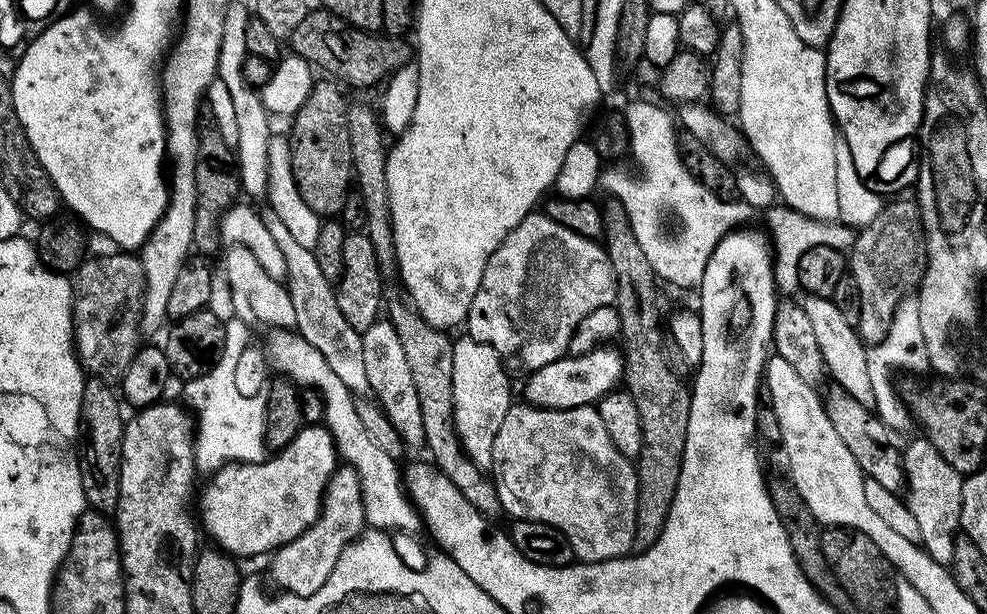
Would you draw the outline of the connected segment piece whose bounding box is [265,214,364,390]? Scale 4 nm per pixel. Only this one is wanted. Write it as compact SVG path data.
M267 215L265 221L270 235L284 256L284 280L294 305L294 328L297 335L306 339L306 342L322 354L330 370L342 379L344 385L350 390L356 389L358 382L360 384L360 374L364 370L362 334L342 318L337 291L333 285L329 285L329 277L318 268L315 251L301 247L276 215Z

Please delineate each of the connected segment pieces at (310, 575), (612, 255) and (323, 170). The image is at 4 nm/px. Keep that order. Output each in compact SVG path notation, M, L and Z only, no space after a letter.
M337 467L324 489L324 499L320 505L320 515L306 531L289 544L284 544L271 553L272 580L289 596L309 596L314 594L330 578L338 558L349 543L365 531L366 513L364 499L360 493L360 479L354 469Z
M617 202L610 204L609 208L604 208L602 212L603 239L608 240L608 261L612 263L616 275L617 293L614 306L620 312L622 340L625 340L628 346L628 352L626 350L623 353L622 380L638 406L638 418L642 422L644 435L644 445L640 448L636 464L636 476L640 479L636 503L636 538L641 545L648 546L663 530L668 521L670 506L674 502L684 457L690 388L672 373L672 368L664 357L663 344L664 338L666 342L666 336L664 332L660 333L662 318L660 322L660 300L656 297L657 276L646 262L642 246L631 232L624 208Z
M331 79L313 83L312 92L295 116L291 117L292 133L287 133L289 142L290 162L293 168L294 182L297 190L310 210L321 216L332 216L343 213L344 204L348 200L350 189L348 183L354 180L354 165L352 162L352 147L350 146L350 126L348 125L349 101L344 101L340 93L341 85Z

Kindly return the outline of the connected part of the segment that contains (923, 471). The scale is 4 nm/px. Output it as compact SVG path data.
M918 436L901 451L905 501L921 532L921 545L939 564L947 565L952 557L954 531L950 522L952 501L963 497L963 477L940 456L940 452L925 437Z

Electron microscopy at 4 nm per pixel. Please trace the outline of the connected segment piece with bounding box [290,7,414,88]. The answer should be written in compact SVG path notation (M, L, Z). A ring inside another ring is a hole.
M322 7L310 10L306 18L302 18L298 26L294 26L290 43L292 43L291 51L295 55L307 60L319 71L321 68L329 77L345 85L353 84L356 88L383 85L386 78L397 68L409 63L414 56L413 45L407 39L352 28L345 20Z

